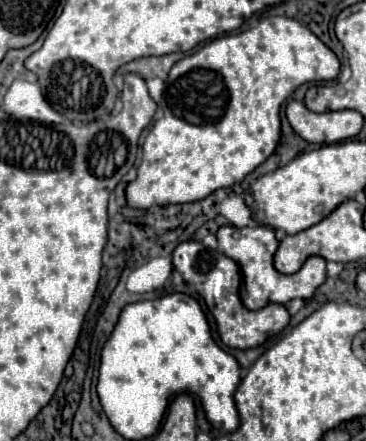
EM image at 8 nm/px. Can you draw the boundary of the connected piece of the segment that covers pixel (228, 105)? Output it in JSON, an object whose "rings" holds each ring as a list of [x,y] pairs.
{"rings":[[[264,17],[256,27],[246,29],[242,32],[234,32],[224,36],[212,39],[210,45],[204,45],[198,53],[186,55],[184,59],[180,59],[168,75],[166,81],[166,93],[164,99],[160,103],[160,119],[154,121],[152,129],[148,131],[144,145],[142,145],[142,163],[138,167],[138,177],[134,183],[128,183],[126,187],[126,201],[130,207],[134,209],[148,209],[152,207],[152,183],[166,183],[166,205],[172,203],[190,203],[190,201],[200,201],[204,197],[208,197],[210,193],[214,193],[216,189],[224,189],[224,187],[232,187],[236,183],[240,183],[248,173],[252,173],[260,163],[264,163],[272,151],[278,145],[280,139],[280,105],[288,99],[288,95],[300,87],[302,83],[310,83],[310,81],[330,81],[336,79],[340,71],[340,61],[338,57],[302,23],[288,19],[288,17]]]}

